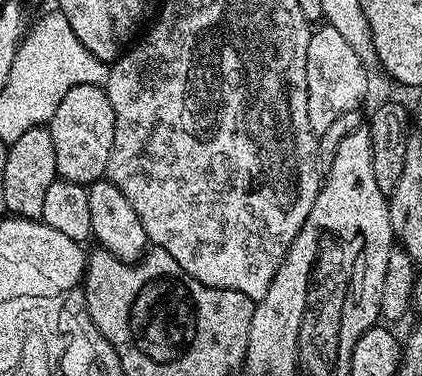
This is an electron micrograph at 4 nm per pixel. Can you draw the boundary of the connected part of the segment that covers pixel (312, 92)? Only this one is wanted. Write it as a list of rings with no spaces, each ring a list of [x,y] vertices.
[[[323,24],[312,29],[305,56],[305,80],[309,96],[309,124],[316,135],[322,136],[337,116],[345,116],[345,112],[362,107],[367,98],[367,74],[369,70],[363,65],[361,56],[353,52],[350,44],[337,33],[337,28]]]

